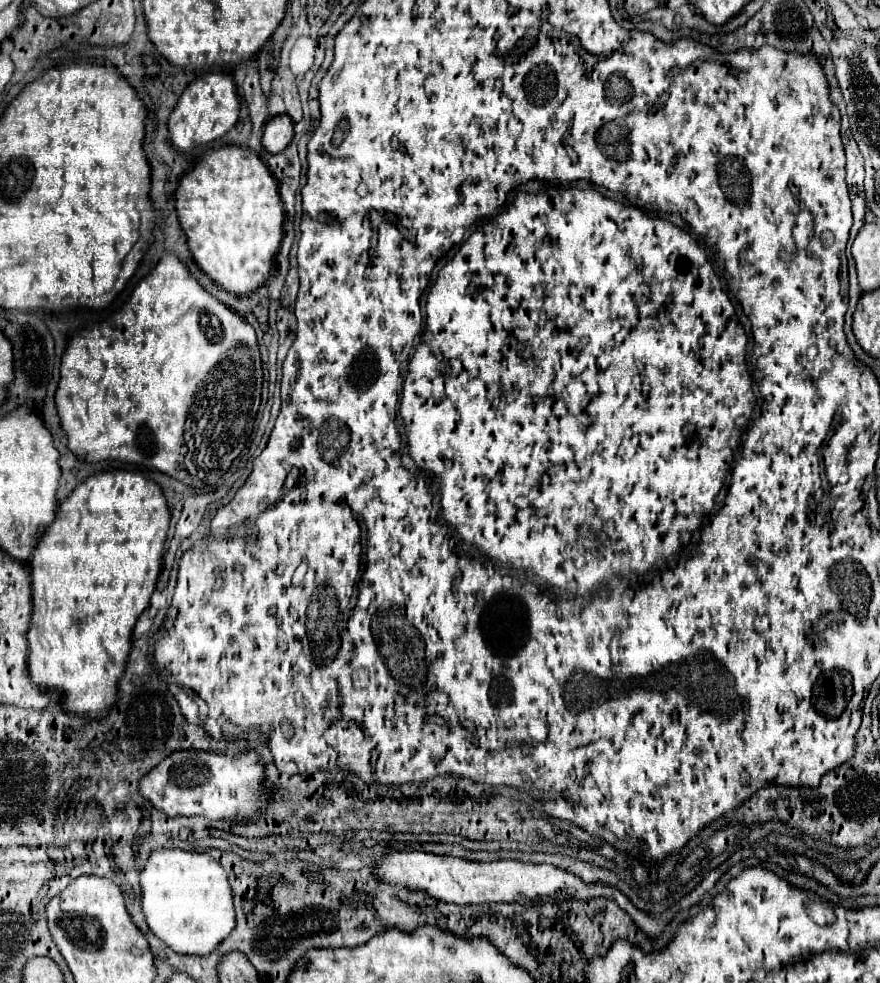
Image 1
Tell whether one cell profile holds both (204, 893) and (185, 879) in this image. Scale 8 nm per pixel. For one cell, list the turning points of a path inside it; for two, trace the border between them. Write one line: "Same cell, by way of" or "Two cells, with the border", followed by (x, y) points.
Same cell, by way of (194, 889)

